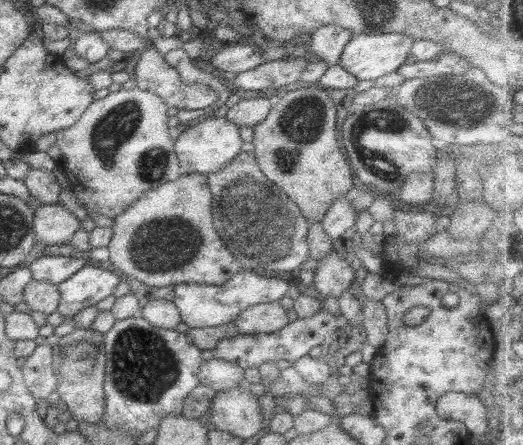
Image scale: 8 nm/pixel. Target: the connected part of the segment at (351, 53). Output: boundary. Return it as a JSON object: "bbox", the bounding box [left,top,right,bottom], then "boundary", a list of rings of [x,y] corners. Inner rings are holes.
{"bbox":[337,33,413,81],"boundary":[[[398,33],[382,34],[354,34],[344,46],[340,54],[337,66],[350,73],[357,81],[372,80],[384,76],[384,74],[395,72],[409,56],[413,39]]]}

